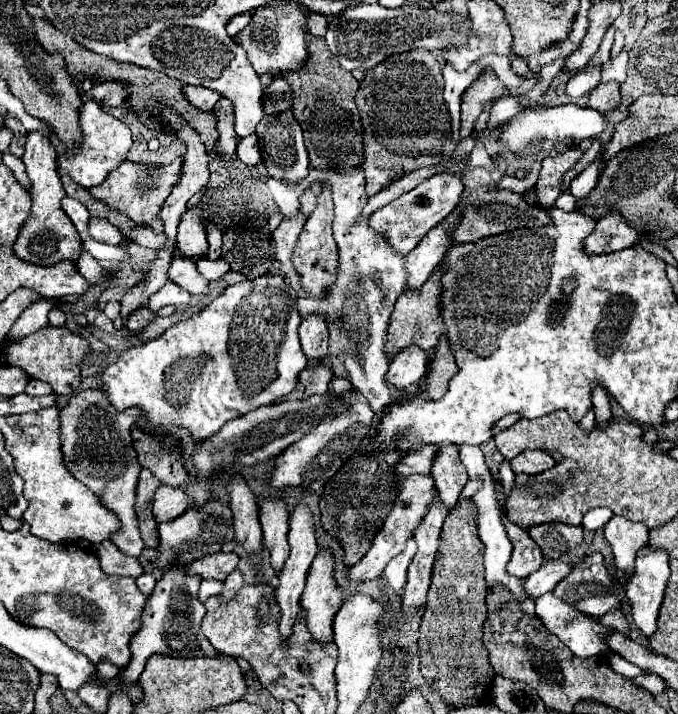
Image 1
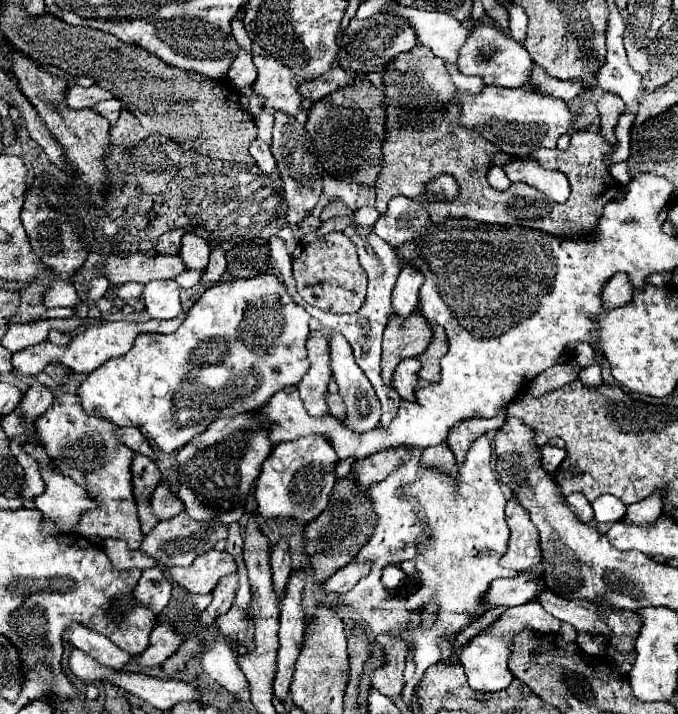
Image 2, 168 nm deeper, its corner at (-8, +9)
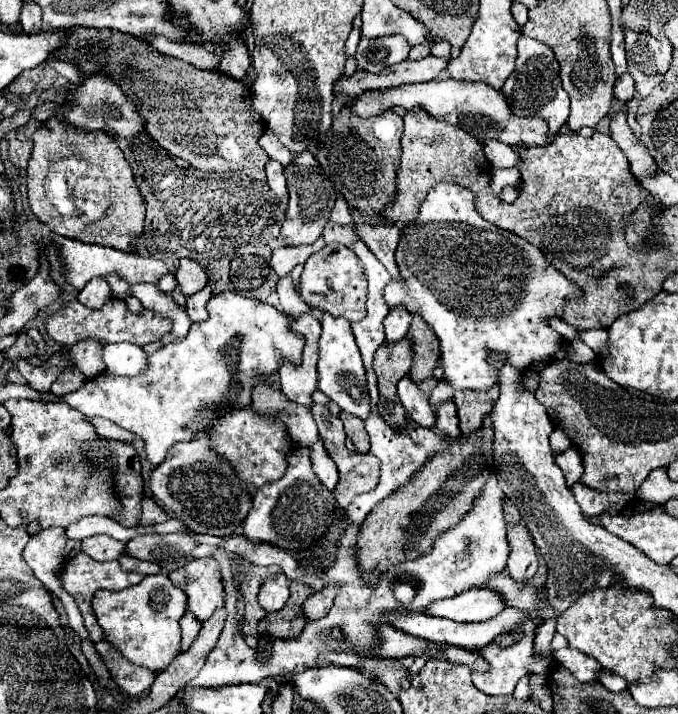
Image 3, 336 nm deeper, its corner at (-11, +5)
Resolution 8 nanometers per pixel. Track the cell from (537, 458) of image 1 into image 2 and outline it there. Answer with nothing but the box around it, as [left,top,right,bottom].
[542,446,566,474]

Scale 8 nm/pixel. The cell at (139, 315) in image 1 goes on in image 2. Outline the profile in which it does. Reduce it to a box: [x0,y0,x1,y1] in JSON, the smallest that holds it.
[108,282,144,312]

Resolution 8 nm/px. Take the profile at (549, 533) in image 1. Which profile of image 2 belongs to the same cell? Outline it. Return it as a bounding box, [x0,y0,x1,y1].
[566,494,592,524]

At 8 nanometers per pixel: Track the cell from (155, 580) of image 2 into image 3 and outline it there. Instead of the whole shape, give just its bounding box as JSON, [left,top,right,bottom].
[93,574,187,672]

